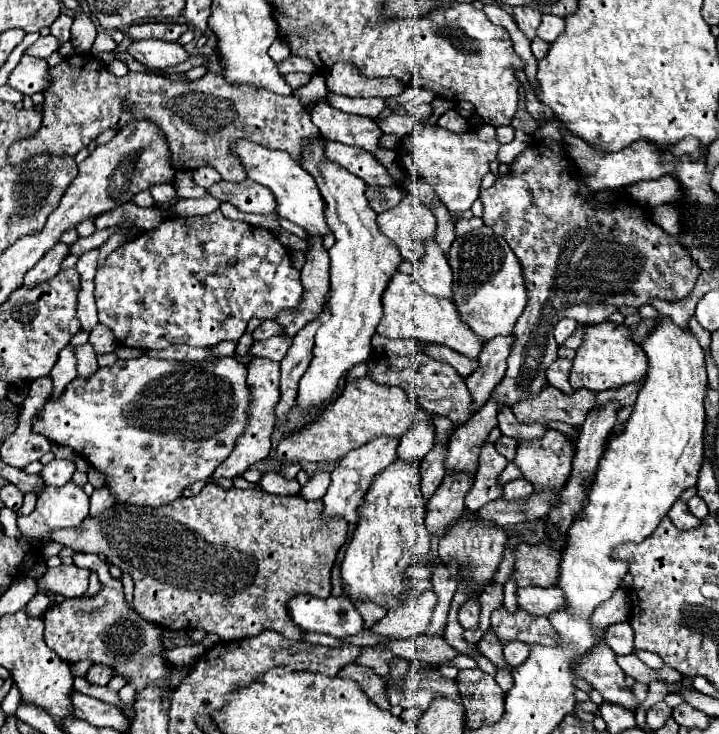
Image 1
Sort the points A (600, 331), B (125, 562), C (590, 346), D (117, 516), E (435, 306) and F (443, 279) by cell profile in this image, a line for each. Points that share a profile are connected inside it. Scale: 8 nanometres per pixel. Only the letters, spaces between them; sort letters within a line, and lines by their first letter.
A C
B D
E
F

